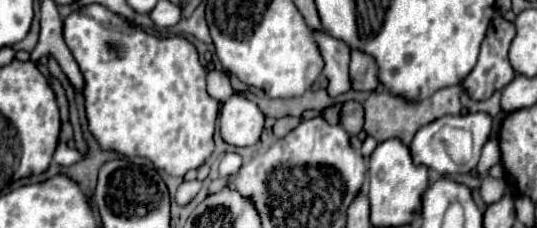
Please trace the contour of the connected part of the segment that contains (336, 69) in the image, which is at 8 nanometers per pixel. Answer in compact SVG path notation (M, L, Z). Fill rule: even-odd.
M314 32L318 48L322 52L322 58L326 62L324 66L324 76L328 78L328 94L338 96L344 92L352 90L350 74L348 74L348 64L350 64L350 48L326 32Z

